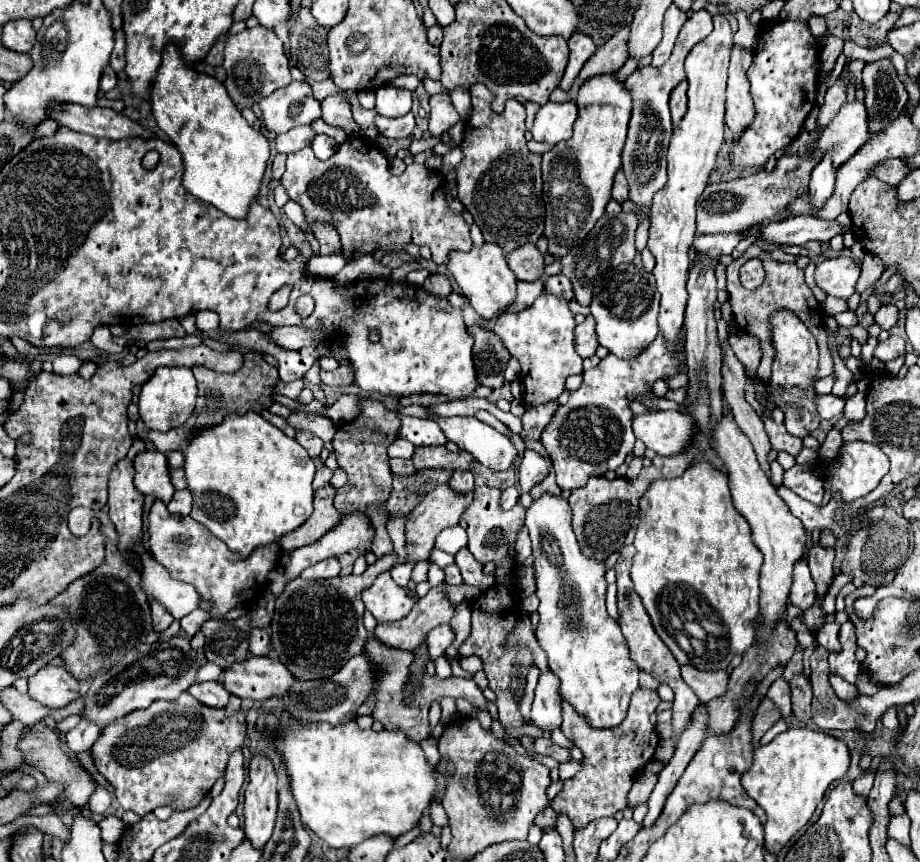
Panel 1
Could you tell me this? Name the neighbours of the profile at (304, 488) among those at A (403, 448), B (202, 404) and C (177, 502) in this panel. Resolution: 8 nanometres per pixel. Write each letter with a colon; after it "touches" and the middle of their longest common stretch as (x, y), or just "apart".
A: apart
B: touches (225, 417)
C: touches (192, 500)

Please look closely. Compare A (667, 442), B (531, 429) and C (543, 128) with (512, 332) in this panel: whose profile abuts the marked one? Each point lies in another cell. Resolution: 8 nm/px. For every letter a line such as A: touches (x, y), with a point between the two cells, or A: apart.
A: apart
B: touches (540, 405)
C: apart

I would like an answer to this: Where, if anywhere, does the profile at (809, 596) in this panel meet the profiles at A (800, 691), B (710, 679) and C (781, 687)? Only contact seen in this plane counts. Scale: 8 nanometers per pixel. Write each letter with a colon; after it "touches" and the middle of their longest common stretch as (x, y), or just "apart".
A: apart
B: apart
C: apart

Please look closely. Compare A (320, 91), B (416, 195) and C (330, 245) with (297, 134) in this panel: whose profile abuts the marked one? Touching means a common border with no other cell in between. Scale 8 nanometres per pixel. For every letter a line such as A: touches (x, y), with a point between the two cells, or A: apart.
A: apart
B: touches (299, 149)
C: apart

